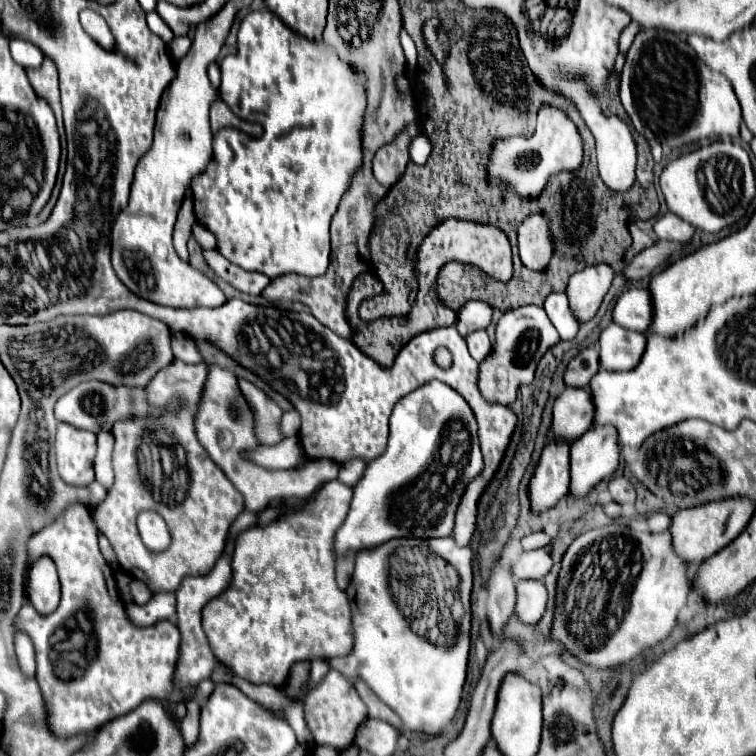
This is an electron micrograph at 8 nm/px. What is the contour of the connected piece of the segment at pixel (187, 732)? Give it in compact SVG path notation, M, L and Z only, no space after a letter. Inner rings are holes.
M187 699L185 705L187 705L187 715L181 721L181 729L183 729L185 743L191 745L199 733L199 711L201 711L201 707L199 707L197 699Z

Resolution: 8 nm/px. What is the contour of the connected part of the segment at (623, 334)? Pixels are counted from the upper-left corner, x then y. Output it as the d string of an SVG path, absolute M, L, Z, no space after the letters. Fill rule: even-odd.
M611 323L599 337L601 367L607 371L631 371L645 351L645 341L643 333L627 331Z

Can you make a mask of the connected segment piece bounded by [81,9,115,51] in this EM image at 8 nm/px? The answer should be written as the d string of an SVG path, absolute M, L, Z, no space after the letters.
M91 9L81 11L81 25L83 25L85 33L89 37L93 37L103 49L115 51L115 37L111 35L111 29L107 27L105 19L99 13L95 13Z

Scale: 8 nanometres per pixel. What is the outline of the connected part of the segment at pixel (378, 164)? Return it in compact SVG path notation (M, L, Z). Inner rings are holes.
M417 121L411 123L393 143L383 145L373 159L373 173L375 179L379 183L383 183L385 187L391 187L399 181L399 177L405 171L405 165L409 163L409 155L407 155L407 145L413 137L419 135L419 125Z

